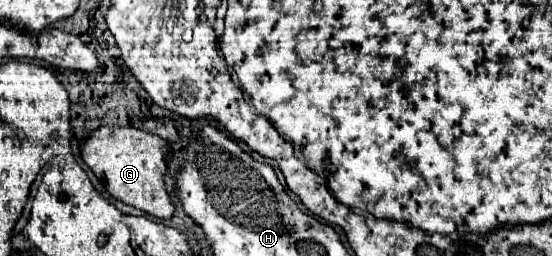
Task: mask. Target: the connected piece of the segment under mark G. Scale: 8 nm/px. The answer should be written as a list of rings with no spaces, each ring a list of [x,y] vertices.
[[[100,126],[82,144],[82,160],[104,182],[110,196],[156,218],[172,218],[174,212],[162,180],[166,172],[166,152],[168,144],[160,136],[122,126]]]

